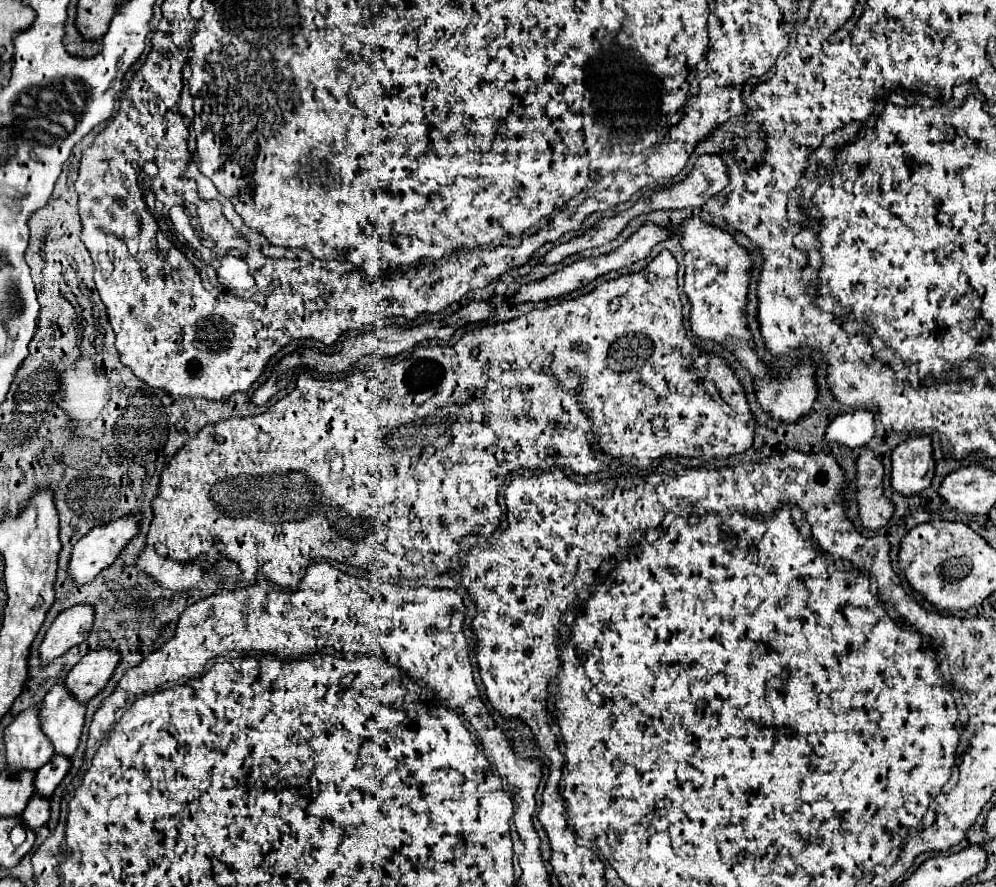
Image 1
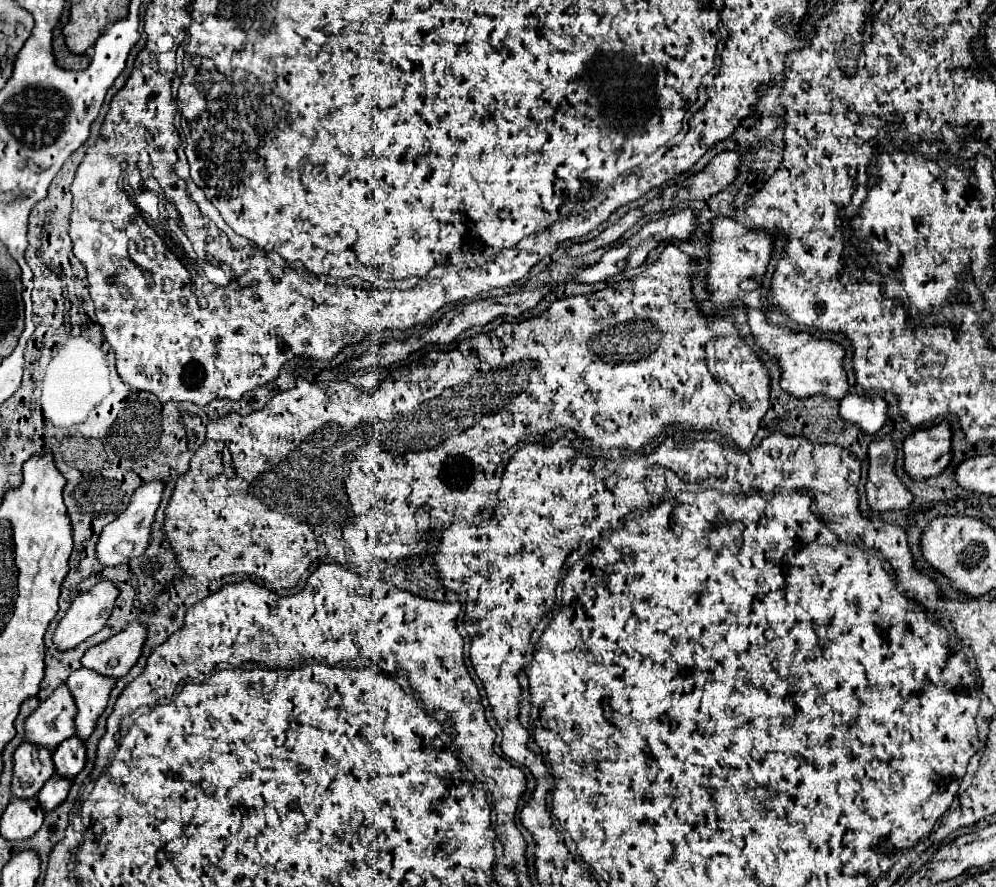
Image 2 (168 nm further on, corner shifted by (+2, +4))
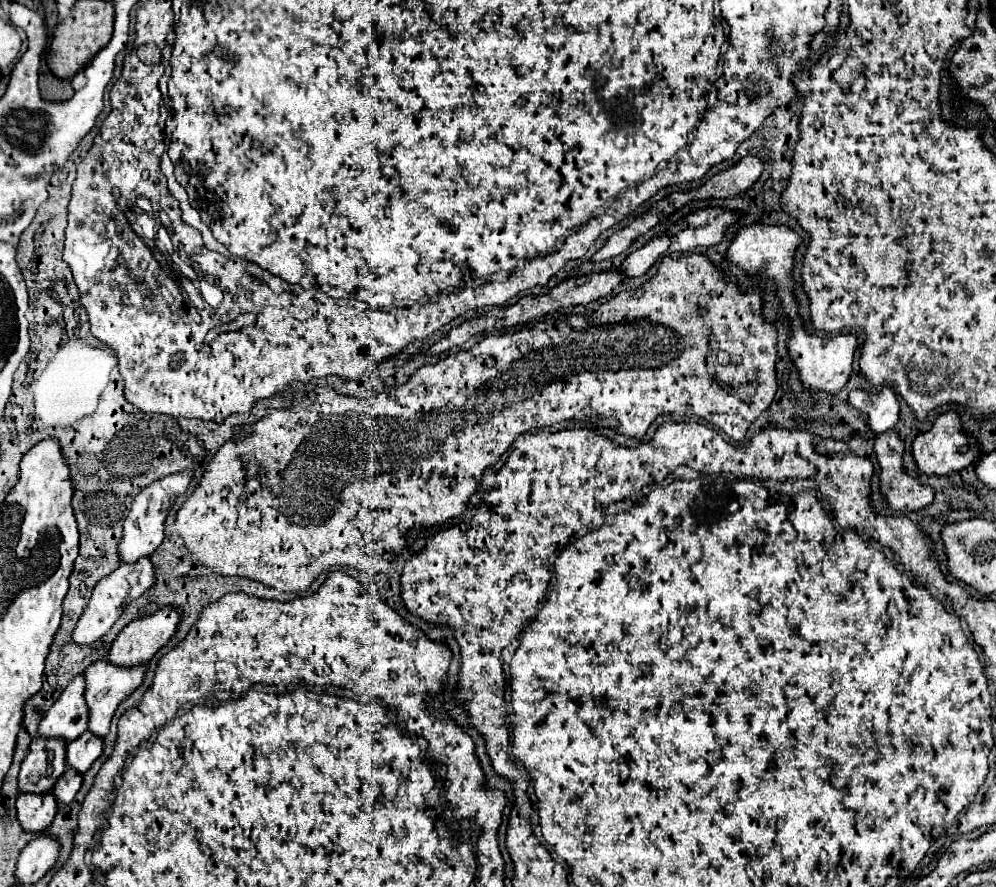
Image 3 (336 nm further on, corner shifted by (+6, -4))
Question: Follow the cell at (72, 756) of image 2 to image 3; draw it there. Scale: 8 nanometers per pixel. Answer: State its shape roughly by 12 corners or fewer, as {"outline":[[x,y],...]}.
{"outline":[[85,731],[67,743],[67,765],[85,773],[103,751],[101,737]]}

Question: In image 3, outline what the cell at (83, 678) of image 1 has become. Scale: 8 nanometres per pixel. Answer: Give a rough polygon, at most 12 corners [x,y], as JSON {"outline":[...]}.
{"outline":[[163,607],[131,621],[105,659],[119,667],[147,663],[175,633],[179,615]]}

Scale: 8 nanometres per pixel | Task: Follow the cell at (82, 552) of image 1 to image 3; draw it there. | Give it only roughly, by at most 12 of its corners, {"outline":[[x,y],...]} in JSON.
{"outline":[[191,471],[145,487],[131,505],[119,539],[121,563],[149,557]]}

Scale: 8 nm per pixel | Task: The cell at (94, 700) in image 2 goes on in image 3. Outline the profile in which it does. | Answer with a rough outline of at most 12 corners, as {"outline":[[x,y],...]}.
{"outline":[[105,659],[85,669],[89,731],[109,733],[117,705],[135,691],[147,665]]}

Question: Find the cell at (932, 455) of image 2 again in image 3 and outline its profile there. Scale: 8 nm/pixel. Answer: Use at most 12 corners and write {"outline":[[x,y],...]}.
{"outline":[[955,411],[913,441],[919,475],[951,475],[979,457]]}

